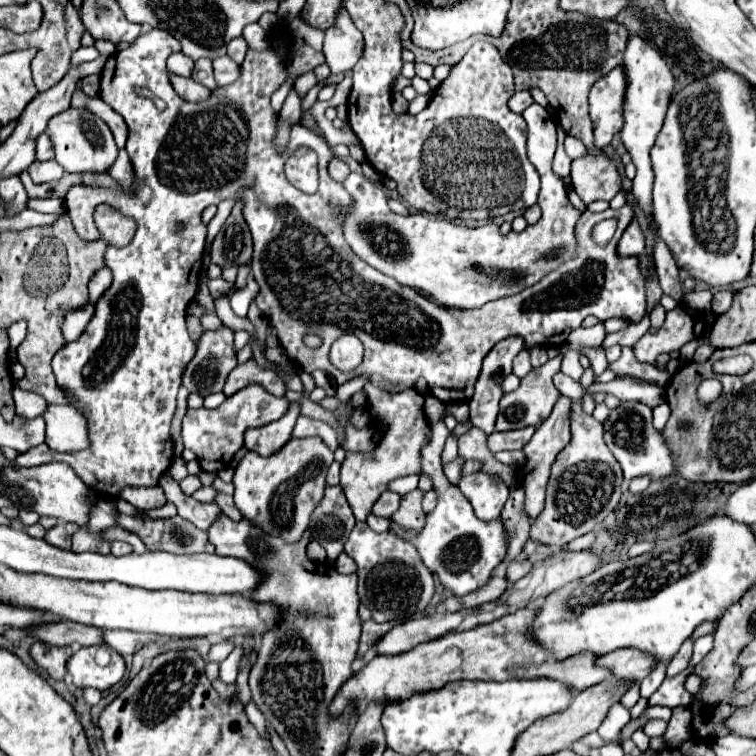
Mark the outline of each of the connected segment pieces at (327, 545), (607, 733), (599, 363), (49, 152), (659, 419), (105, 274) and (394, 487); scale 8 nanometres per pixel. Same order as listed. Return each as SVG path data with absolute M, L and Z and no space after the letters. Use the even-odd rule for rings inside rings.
M339 485L327 487L309 525L309 531L315 533L315 541L319 541L319 545L327 551L327 561L335 561L339 557L353 527L355 517L343 489Z
M615 703L613 709L607 713L607 717L603 719L601 727L599 727L599 735L605 741L617 741L621 729L631 721L631 713L629 709L625 709L621 703Z
M585 347L581 353L589 357L595 377L599 377L607 369L607 359L605 359L605 349L603 347L597 347L597 349L595 347Z
M47 133L39 135L37 137L37 159L39 161L49 161L53 157L55 157L55 151L53 151L53 143L51 143L49 135Z
M661 403L659 407L653 409L653 421L655 421L657 429L663 429L667 419L669 419L669 405L667 403Z
M107 267L99 269L99 273L95 277L89 279L89 299L91 303L97 303L97 299L103 295L103 291L111 285L111 271Z
M407 475L407 477L399 477L399 479L393 479L387 487L391 489L391 491L397 491L397 493L401 493L401 495L405 495L405 493L409 493L409 491L413 491L413 489L417 489L417 475Z

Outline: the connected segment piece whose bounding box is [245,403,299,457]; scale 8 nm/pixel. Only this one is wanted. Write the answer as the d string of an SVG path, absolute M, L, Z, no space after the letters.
M291 403L289 413L285 413L279 421L273 421L271 425L247 429L245 433L245 447L249 451L257 451L263 457L273 455L291 439L291 431L295 427L295 421L299 417L299 403Z

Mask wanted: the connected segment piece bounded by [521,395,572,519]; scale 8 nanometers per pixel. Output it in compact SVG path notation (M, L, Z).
M561 395L559 401L555 403L553 407L553 413L537 427L535 435L531 437L531 441L523 447L523 453L527 455L527 463L525 467L521 469L521 481L523 481L523 487L525 487L525 511L531 519L537 519L539 513L543 511L545 507L545 487L547 487L547 481L549 481L549 471L551 471L551 465L555 461L555 457L565 449L565 445L569 443L569 413L571 413L572 400L566 396Z

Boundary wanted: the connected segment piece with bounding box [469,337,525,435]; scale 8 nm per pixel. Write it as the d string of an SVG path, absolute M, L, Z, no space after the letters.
M507 337L491 349L483 361L483 371L475 385L475 395L469 401L471 423L483 429L487 435L495 431L495 417L501 399L501 381L511 373L511 363L515 355L525 349L523 337Z

